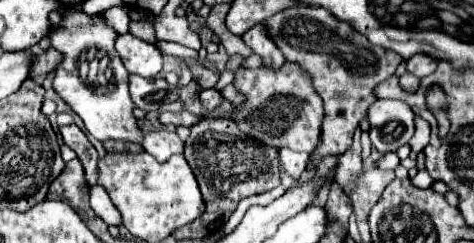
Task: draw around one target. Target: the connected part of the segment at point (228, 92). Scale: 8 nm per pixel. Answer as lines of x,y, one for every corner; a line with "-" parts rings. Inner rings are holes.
227,85
225,89
221,89
221,95
223,95
223,97
225,97
233,107
237,107
237,105
241,105
241,103
245,101
245,99
243,99
245,95
243,95
243,93
239,93
233,85

